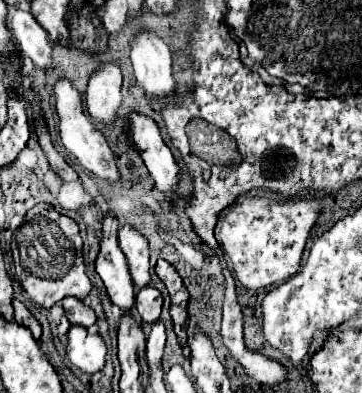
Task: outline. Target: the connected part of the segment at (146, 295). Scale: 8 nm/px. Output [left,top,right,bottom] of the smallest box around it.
[135,287,163,323]

